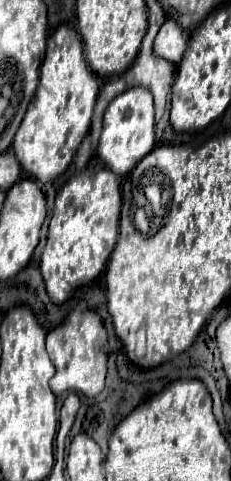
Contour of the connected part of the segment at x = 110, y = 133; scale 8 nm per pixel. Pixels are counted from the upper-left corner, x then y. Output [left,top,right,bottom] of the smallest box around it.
[98,88,154,176]

